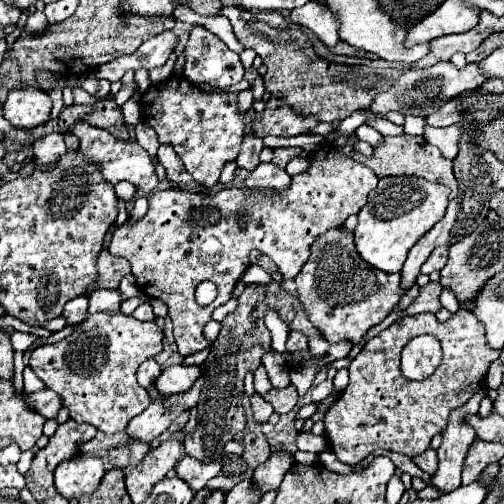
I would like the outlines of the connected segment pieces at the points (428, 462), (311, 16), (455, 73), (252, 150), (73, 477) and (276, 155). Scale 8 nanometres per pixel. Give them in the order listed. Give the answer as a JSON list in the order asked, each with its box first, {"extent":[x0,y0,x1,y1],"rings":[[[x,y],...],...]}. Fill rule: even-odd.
[{"extent":[413,449,437,475],"rings":[[[427,449],[425,453],[419,453],[417,457],[413,457],[413,463],[415,463],[421,471],[433,475],[435,469],[437,469],[437,453],[435,453],[433,449]]]},{"extent":[291,1,339,47],"rings":[[[309,1],[307,5],[293,9],[291,21],[311,29],[327,47],[333,47],[339,41],[337,17],[333,17],[333,11],[319,1]]]},{"extent":[369,61,487,117],"rings":[[[443,61],[425,69],[409,69],[397,81],[393,81],[393,85],[385,93],[377,93],[377,99],[373,99],[373,105],[369,107],[369,111],[377,115],[399,111],[401,115],[409,113],[409,115],[427,117],[429,113],[435,113],[441,105],[445,105],[445,101],[461,95],[467,89],[477,89],[485,81],[487,77],[479,71],[477,63],[467,63],[465,67],[457,69],[451,61]]]},{"extent":[237,135,265,171],"rings":[[[247,135],[247,137],[243,139],[243,147],[241,147],[241,153],[239,153],[239,157],[237,157],[237,163],[241,163],[243,167],[247,167],[247,169],[251,171],[253,167],[249,167],[249,165],[251,165],[251,163],[253,163],[253,165],[259,163],[259,153],[261,153],[263,147],[265,147],[265,145],[263,145],[263,141],[261,141],[259,137]]]},{"extent":[55,455,103,499],"rings":[[[79,455],[77,459],[63,461],[55,469],[55,487],[65,499],[79,499],[87,493],[95,493],[103,475],[103,461]]]},{"extent":[273,147,300,169],"rings":[[[280,147],[273,151],[273,163],[277,167],[283,167],[285,169],[287,163],[292,159],[292,153],[300,153],[300,149],[297,147]]]}]

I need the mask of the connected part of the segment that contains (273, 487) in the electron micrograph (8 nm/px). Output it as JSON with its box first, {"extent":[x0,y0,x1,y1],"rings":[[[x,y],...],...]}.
{"extent":[253,451,295,493],"rings":[[[281,451],[281,453],[269,455],[269,459],[253,471],[253,489],[259,489],[259,493],[277,491],[283,475],[289,471],[293,463],[295,461],[291,453]]]}

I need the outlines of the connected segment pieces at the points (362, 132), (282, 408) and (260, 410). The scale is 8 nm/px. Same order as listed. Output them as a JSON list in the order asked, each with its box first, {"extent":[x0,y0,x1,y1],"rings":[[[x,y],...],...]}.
[{"extent":[355,125,381,145],"rings":[[[361,125],[361,127],[357,127],[355,135],[357,135],[361,141],[367,141],[369,145],[375,145],[375,143],[381,139],[381,133],[377,133],[377,131],[375,131],[373,127],[369,127],[369,125]]]},{"extent":[265,385,297,415],"rings":[[[287,385],[285,389],[271,389],[271,393],[265,393],[265,399],[267,397],[271,399],[275,413],[279,413],[279,415],[289,413],[297,405],[297,389],[295,389],[295,385]]]},{"extent":[251,395,273,423],"rings":[[[253,395],[251,397],[251,407],[253,407],[253,417],[255,417],[257,423],[265,423],[271,417],[271,413],[273,413],[269,403],[263,401],[261,395]]]}]

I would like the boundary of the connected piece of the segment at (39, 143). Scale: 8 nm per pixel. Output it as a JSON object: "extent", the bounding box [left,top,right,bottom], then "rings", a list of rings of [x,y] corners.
{"extent":[33,133,65,171],"rings":[[[51,133],[43,139],[37,139],[33,143],[33,153],[35,153],[35,163],[39,169],[49,171],[63,155],[65,155],[65,141],[61,133]]]}

